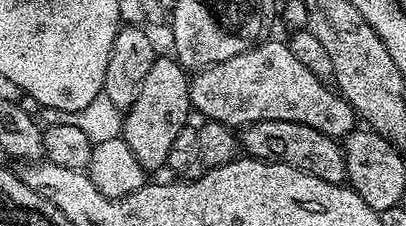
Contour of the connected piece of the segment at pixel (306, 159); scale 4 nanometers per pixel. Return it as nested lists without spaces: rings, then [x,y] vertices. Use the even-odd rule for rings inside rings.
[[[266,119],[258,123],[250,123],[239,130],[238,136],[243,152],[255,157],[257,161],[276,161],[279,165],[289,165],[303,173],[314,175],[326,183],[345,184],[348,175],[348,164],[344,158],[343,144],[330,135],[322,135],[322,131],[314,131],[314,127],[306,127],[306,123],[290,123],[286,119]]]

